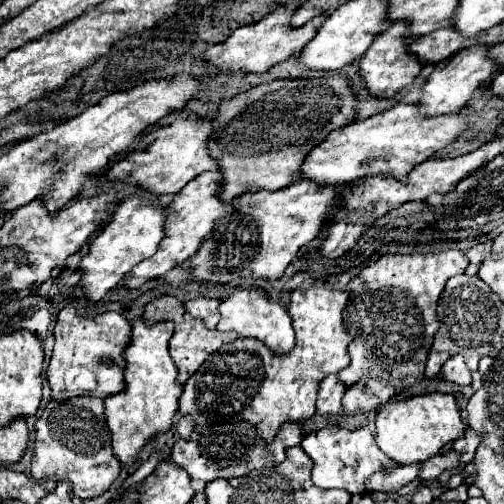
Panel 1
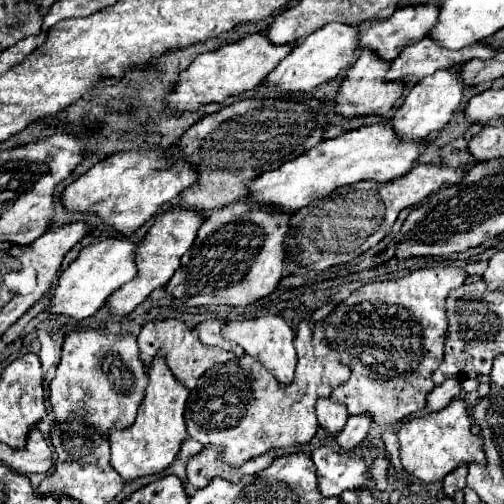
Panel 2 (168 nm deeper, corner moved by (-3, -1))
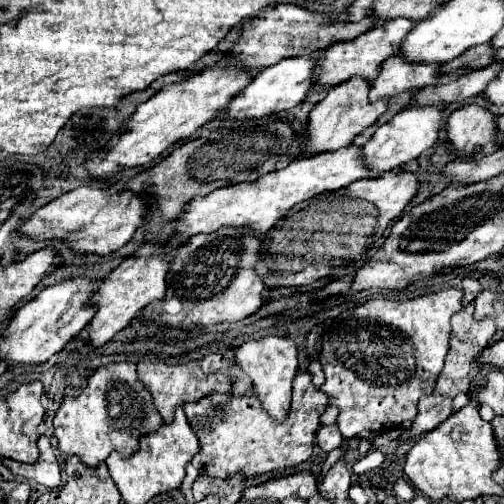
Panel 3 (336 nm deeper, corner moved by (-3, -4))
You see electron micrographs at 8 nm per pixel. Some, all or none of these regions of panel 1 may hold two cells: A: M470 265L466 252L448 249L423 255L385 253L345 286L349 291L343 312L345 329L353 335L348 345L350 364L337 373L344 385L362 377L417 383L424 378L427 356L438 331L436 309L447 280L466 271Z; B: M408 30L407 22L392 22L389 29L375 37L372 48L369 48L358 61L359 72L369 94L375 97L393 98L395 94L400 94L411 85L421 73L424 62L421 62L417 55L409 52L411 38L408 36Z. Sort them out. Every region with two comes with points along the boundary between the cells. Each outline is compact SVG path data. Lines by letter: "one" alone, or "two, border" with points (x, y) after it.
A: one
B: one

